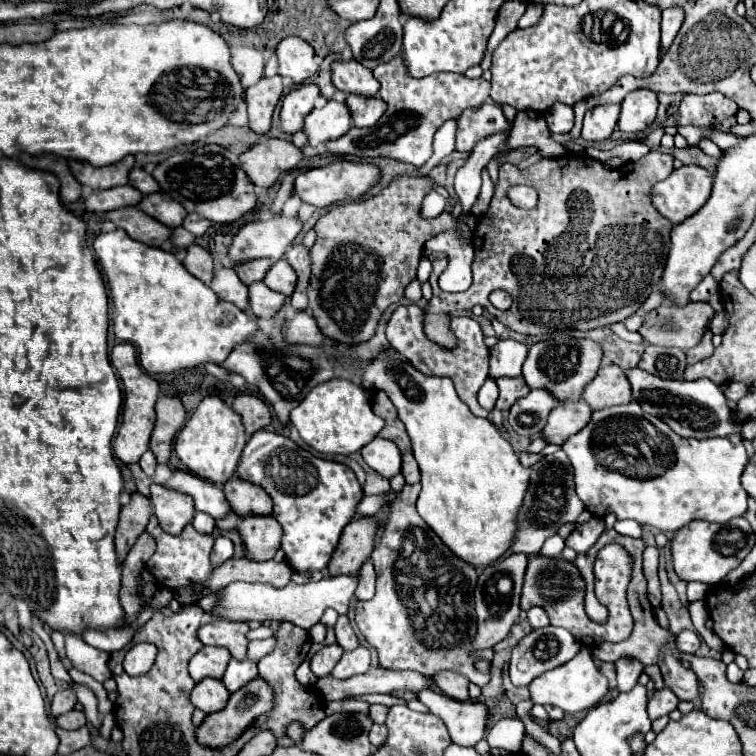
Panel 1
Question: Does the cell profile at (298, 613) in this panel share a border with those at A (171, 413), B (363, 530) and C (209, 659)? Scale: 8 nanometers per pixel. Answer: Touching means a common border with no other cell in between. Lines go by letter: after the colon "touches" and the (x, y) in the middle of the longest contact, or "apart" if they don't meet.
A: apart
B: touches (341, 574)
C: apart

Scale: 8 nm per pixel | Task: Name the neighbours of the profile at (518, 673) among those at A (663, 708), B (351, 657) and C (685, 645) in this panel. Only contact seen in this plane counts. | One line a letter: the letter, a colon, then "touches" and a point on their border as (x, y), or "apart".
A: apart
B: apart
C: apart

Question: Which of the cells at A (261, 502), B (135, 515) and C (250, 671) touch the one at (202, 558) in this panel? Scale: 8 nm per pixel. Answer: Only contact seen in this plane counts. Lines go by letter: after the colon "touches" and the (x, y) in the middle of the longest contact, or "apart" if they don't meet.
A: apart
B: touches (147, 522)
C: apart

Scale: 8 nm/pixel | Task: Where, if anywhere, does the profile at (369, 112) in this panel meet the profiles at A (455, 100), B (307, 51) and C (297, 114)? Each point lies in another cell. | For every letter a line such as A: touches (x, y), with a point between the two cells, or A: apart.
A: touches (379, 118)
B: apart
C: apart

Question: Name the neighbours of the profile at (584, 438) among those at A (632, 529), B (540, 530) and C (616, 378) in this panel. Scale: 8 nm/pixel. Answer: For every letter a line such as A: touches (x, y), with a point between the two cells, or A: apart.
A: touches (633, 520)
B: touches (573, 478)
C: touches (603, 408)

